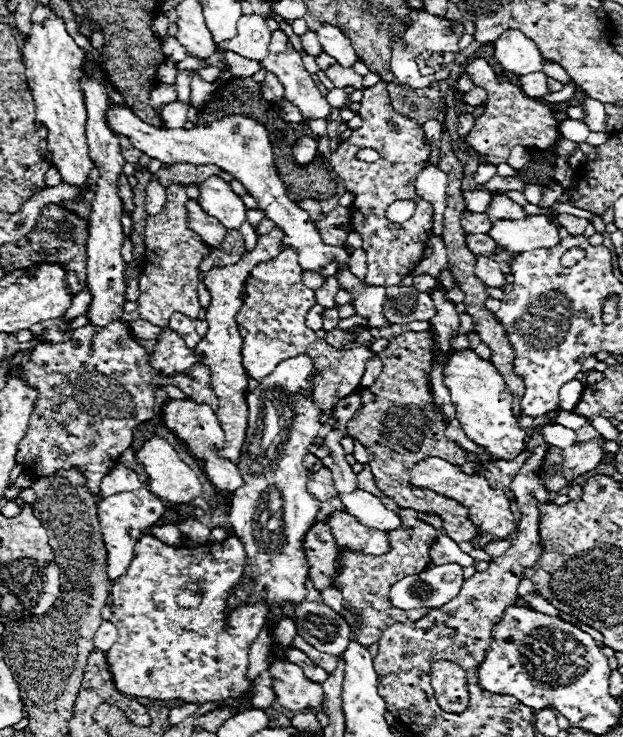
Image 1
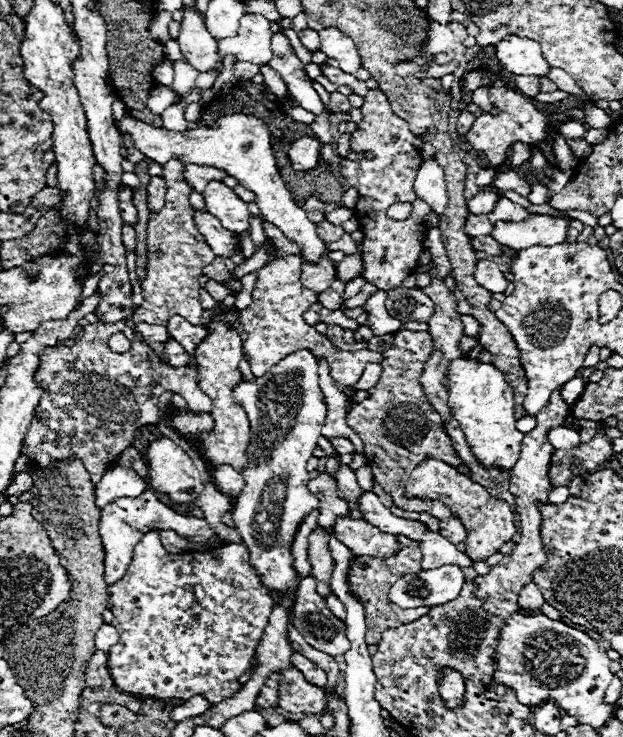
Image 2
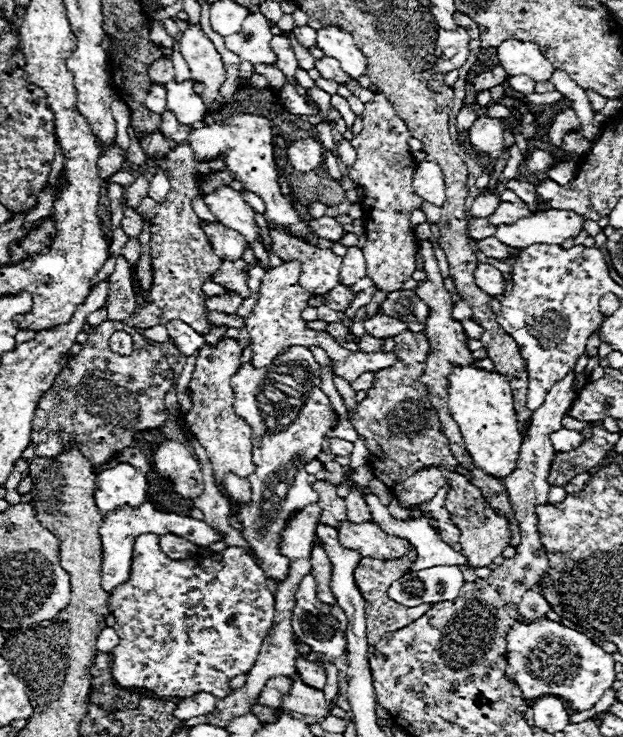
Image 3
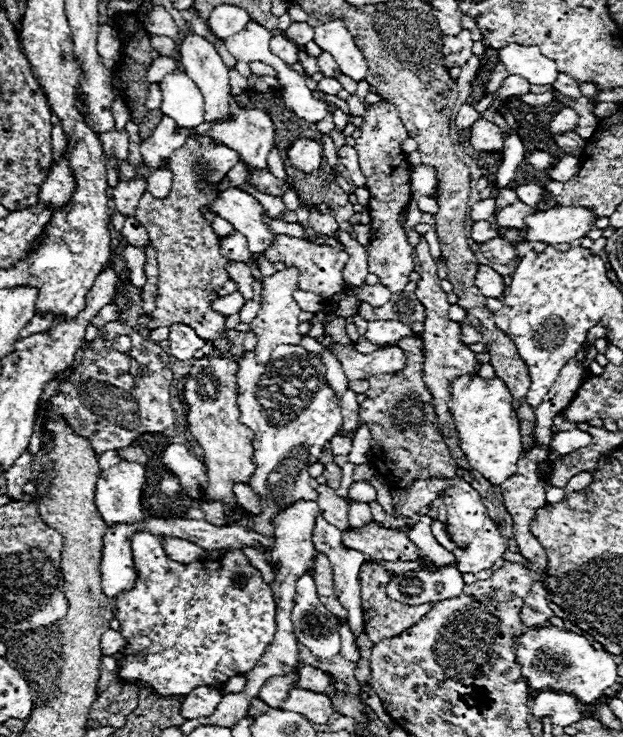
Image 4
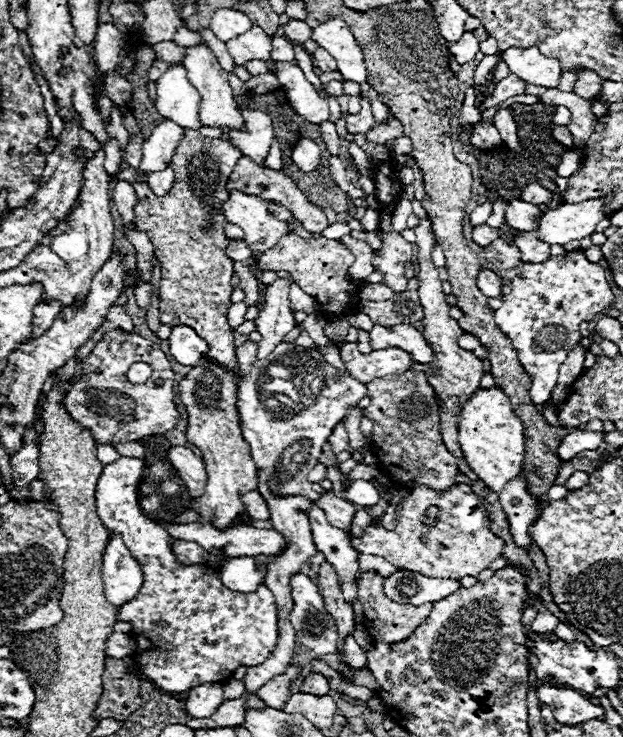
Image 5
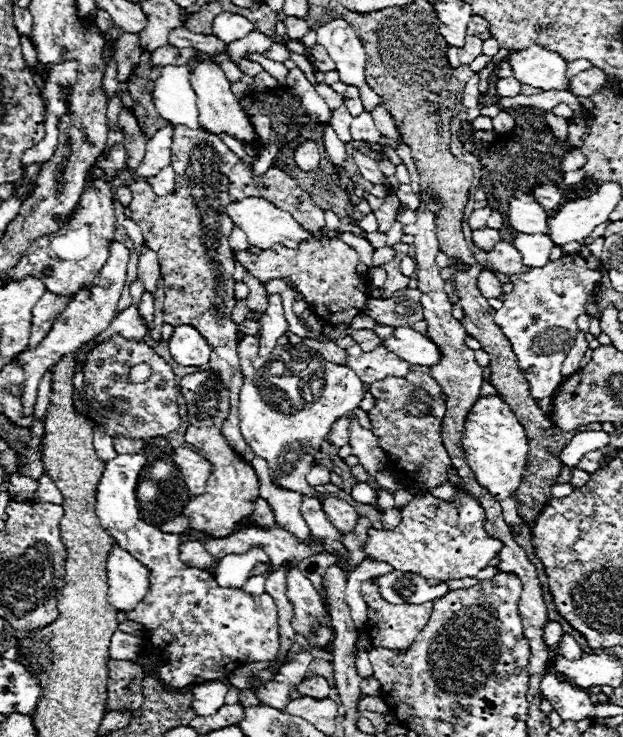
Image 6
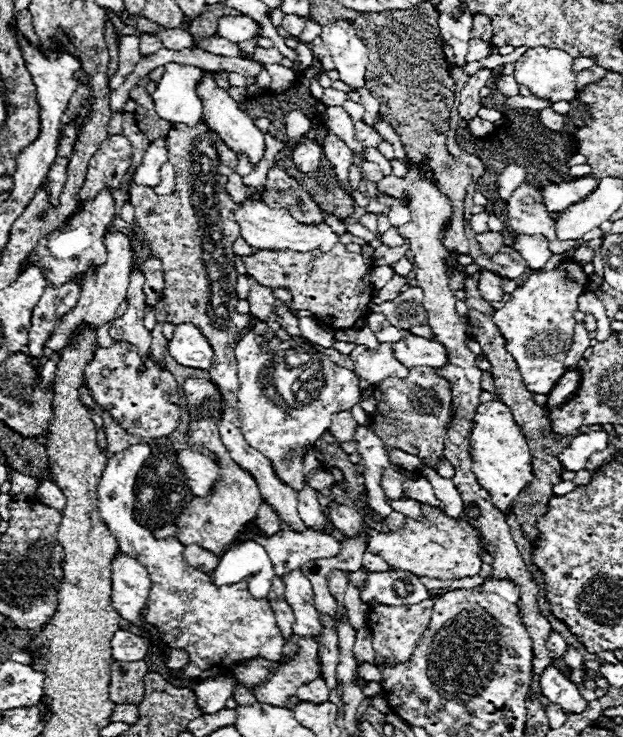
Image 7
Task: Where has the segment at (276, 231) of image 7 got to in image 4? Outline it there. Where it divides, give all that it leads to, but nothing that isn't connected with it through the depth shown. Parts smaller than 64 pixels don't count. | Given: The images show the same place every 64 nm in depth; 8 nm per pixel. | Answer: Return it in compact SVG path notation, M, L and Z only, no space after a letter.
M228 188L220 192L216 200L210 202L210 208L212 212L228 220L236 232L246 236L252 254L264 252L272 244L274 234L268 232L266 224L262 222L262 212L254 196L236 188Z

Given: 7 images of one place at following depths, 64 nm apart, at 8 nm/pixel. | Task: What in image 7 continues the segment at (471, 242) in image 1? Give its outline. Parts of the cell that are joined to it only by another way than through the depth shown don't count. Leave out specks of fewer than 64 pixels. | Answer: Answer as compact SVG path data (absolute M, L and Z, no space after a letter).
M502 246L502 250L498 250L498 256L490 258L494 264L494 270L504 276L504 278L520 278L522 274L528 272L528 266L524 262L524 258L512 248L512 246Z

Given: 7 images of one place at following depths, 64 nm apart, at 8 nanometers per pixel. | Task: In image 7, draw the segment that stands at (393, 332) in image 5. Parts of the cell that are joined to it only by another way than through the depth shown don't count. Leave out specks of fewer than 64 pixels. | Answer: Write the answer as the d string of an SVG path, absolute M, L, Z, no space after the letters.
M412 332L406 334L406 338L402 338L402 342L392 342L392 350L394 350L394 356L408 368L412 368L412 366L440 368L448 360L446 350L442 348L440 342L426 340Z

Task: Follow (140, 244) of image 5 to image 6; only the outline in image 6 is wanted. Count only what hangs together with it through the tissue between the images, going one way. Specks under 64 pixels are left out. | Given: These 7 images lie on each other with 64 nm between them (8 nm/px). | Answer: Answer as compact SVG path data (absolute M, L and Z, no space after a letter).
M146 244L140 248L140 258L138 258L138 278L144 282L146 290L154 292L158 278L160 278L160 264L156 258L156 252L150 250Z

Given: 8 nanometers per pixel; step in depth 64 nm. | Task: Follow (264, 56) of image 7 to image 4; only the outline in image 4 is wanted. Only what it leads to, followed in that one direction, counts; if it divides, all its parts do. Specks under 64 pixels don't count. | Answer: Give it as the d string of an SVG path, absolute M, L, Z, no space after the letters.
M274 36L270 42L270 50L278 58L282 58L288 66L294 66L298 62L298 46L292 40L288 40L286 36Z

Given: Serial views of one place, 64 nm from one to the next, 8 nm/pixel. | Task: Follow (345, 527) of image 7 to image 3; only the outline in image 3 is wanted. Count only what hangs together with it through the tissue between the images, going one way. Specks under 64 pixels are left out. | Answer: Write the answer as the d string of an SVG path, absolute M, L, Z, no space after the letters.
M318 480L318 482L312 484L312 488L320 496L320 500L318 500L318 506L322 508L320 522L326 524L326 526L338 528L338 524L346 520L346 502L344 502L344 498L338 498L336 486L330 484L328 480Z

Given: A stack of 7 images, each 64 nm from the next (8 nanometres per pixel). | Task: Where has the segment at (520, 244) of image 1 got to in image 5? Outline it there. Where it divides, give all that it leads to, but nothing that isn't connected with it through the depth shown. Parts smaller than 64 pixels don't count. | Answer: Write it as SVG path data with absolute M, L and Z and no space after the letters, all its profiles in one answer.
M604 198L578 204L562 204L538 218L538 238L548 244L568 244L590 236L596 224L604 218Z

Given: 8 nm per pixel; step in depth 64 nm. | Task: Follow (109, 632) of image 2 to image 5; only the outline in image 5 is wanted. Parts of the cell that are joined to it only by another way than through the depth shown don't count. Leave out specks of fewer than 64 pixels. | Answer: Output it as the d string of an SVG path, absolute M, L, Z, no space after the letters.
M112 632L108 636L108 642L106 642L106 656L112 656L112 658L128 658L132 656L132 652L136 650L136 644L134 640L128 636L128 634L122 634L122 632Z

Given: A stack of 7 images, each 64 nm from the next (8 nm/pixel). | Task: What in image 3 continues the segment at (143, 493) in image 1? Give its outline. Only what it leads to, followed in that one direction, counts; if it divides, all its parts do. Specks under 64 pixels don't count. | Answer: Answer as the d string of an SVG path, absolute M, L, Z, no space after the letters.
M146 498L140 506L132 508L132 506L122 506L116 512L104 514L102 526L100 526L100 538L102 538L102 546L104 546L104 560L102 560L102 588L106 592L110 592L112 588L116 588L118 584L128 580L130 574L130 564L132 564L132 548L134 548L134 540L140 534L176 534L180 538L186 538L190 542L194 542L196 546L210 546L216 540L222 540L222 536L212 530L204 520L196 520L190 516L180 516L180 514L172 514L172 512L162 512L154 506L154 502L150 498Z

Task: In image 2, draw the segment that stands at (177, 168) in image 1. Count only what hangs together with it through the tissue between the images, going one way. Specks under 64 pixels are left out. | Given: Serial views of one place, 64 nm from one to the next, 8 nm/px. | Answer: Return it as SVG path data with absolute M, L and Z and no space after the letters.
M184 166L186 182L190 182L190 186L196 188L198 192L202 192L210 180L222 180L224 176L226 176L226 172L222 172L214 166Z

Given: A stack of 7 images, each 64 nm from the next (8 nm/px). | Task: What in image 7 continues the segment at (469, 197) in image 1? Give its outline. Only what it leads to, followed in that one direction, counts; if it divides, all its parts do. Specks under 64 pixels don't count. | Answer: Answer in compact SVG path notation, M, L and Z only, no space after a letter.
M488 212L472 214L472 216L470 216L470 228L472 228L474 232L486 232L486 230L488 230L486 220L488 220Z

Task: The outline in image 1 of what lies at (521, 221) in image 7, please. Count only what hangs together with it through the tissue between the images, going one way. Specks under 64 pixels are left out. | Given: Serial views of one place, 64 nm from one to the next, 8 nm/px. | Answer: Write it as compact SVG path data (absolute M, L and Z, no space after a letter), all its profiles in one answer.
M492 194L492 202L486 208L486 214L492 222L496 220L522 220L526 218L526 212L522 210L520 204L516 204L514 200L510 200L506 194Z

